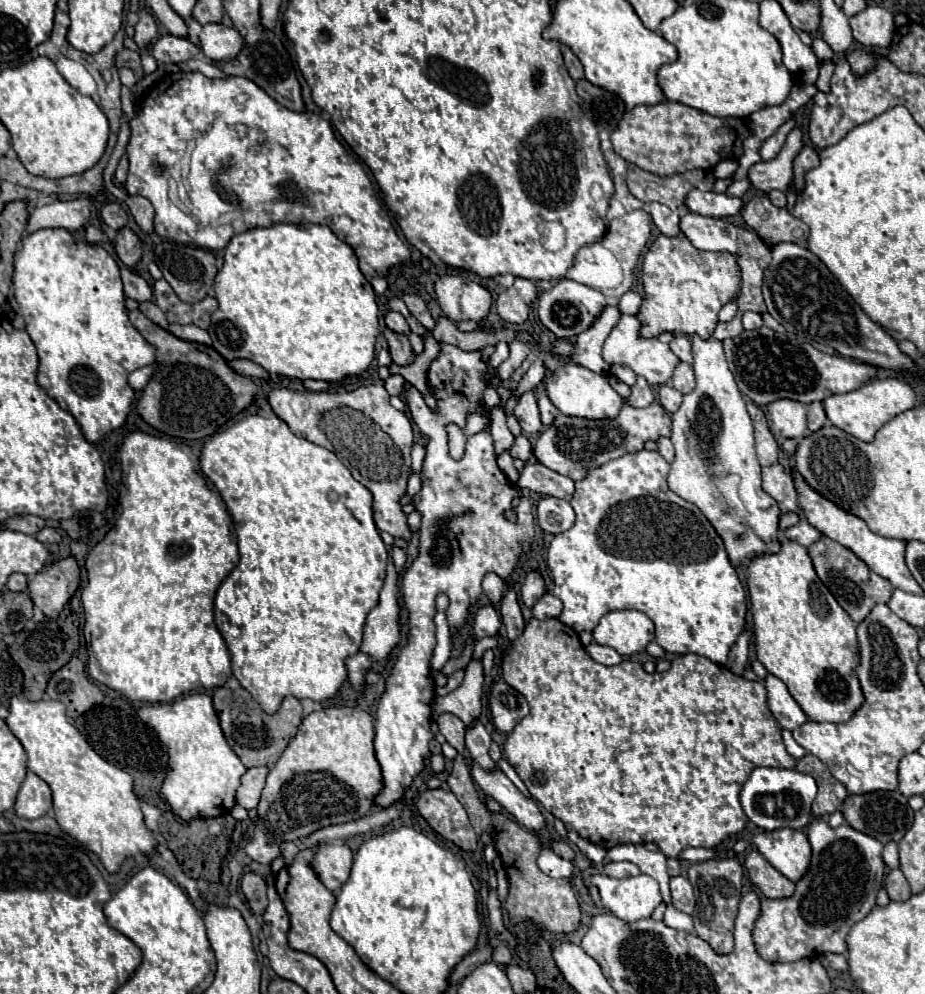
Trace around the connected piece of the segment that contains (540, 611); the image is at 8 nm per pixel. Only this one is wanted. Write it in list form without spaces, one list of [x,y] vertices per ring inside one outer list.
[[[543,594],[543,598],[533,606],[533,616],[537,620],[545,620],[545,618],[557,618],[563,610],[563,604],[559,598],[555,598],[553,594]]]

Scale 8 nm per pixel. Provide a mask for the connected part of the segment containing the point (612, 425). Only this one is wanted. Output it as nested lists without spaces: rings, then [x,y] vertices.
[[[653,402],[649,408],[631,408],[623,406],[619,416],[613,420],[583,420],[559,414],[555,422],[539,436],[533,446],[533,456],[547,468],[569,476],[571,480],[581,480],[585,472],[621,458],[627,452],[639,452],[647,440],[657,442],[659,438],[671,436],[671,416],[659,402]]]

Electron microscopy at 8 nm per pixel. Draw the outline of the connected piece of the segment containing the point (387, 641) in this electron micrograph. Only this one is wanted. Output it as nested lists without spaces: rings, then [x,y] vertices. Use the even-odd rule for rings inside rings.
[[[389,554],[385,586],[381,590],[379,604],[369,612],[363,630],[361,652],[373,660],[383,660],[399,642],[399,597],[398,574]]]

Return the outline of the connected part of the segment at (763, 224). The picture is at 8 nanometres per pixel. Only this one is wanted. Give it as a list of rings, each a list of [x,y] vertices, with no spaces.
[[[753,196],[743,208],[743,220],[765,242],[795,242],[805,244],[809,238],[809,226],[795,218],[787,208],[777,208],[767,196]]]

